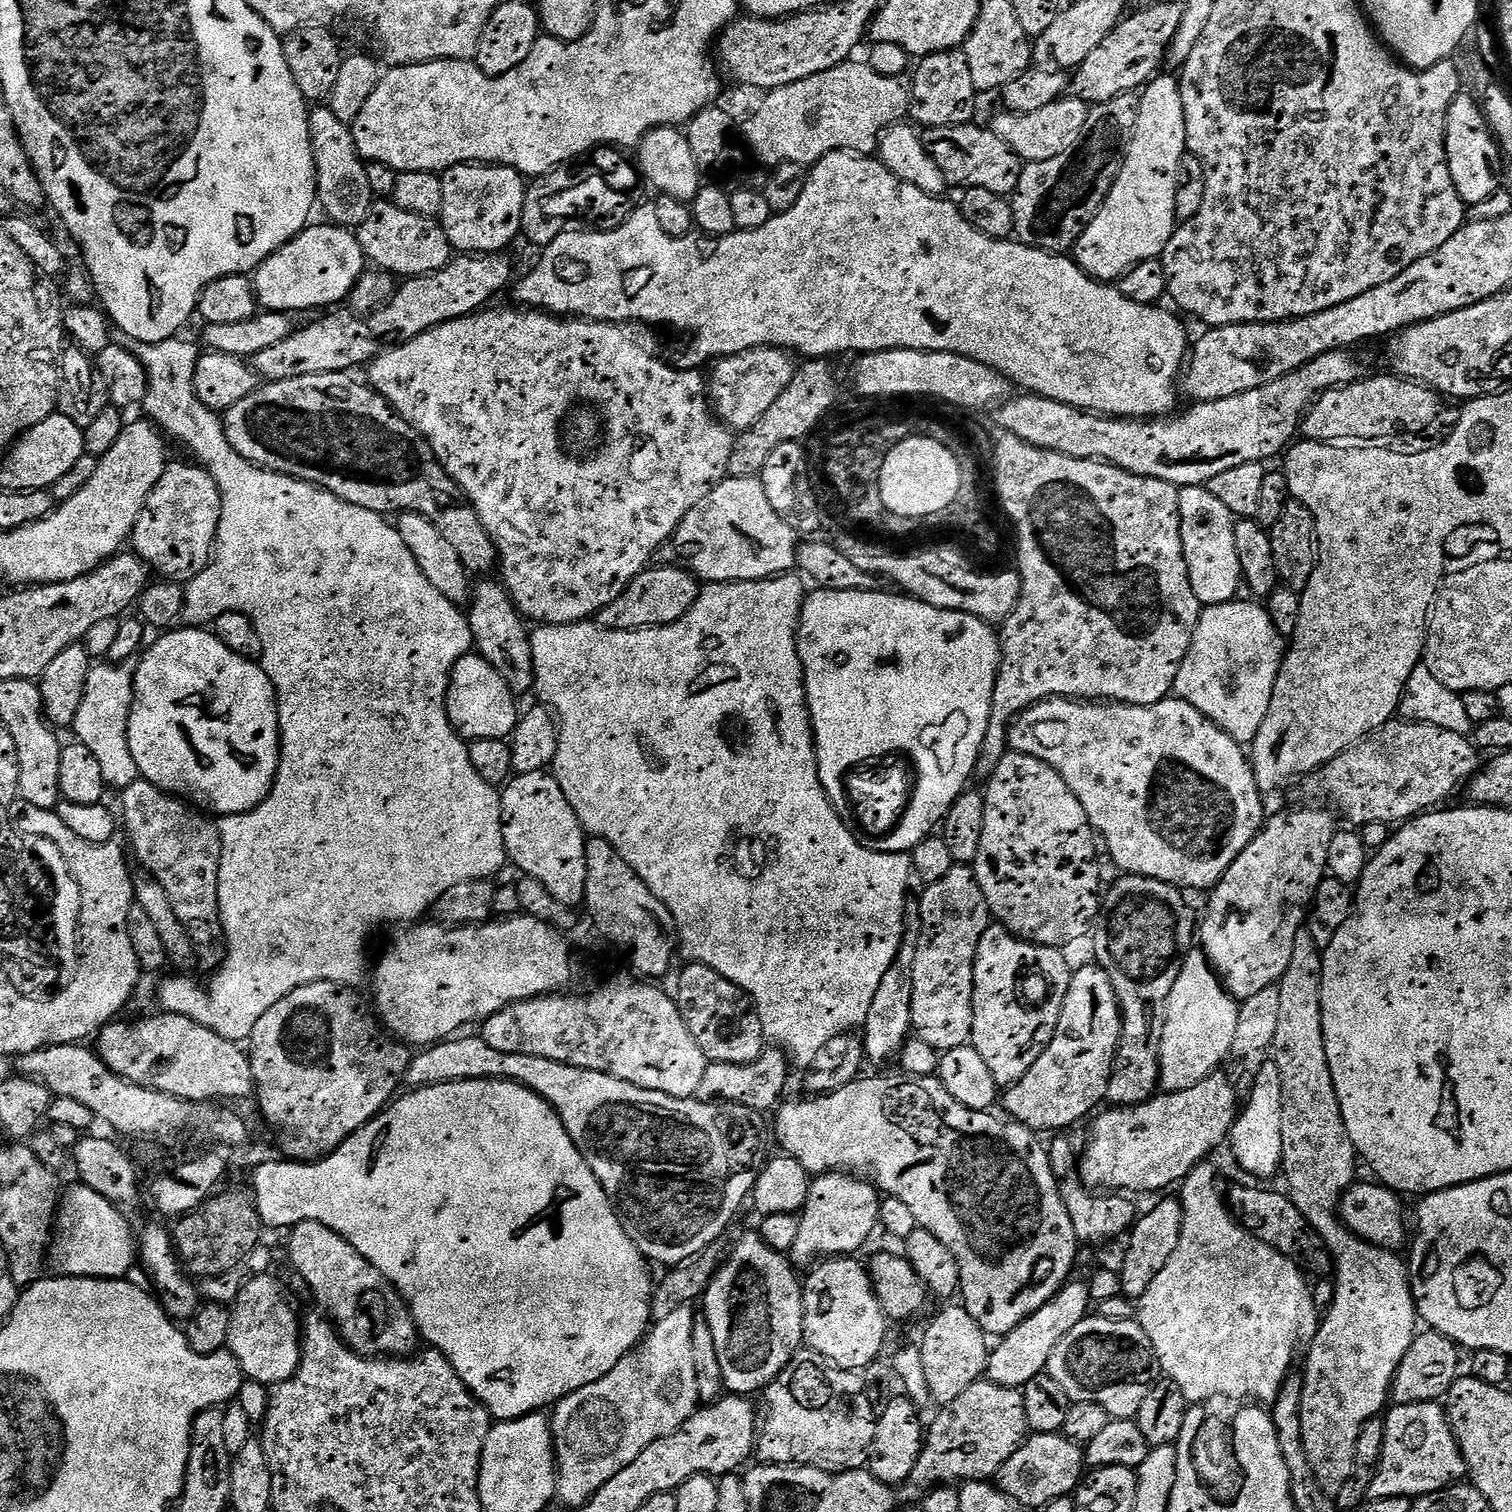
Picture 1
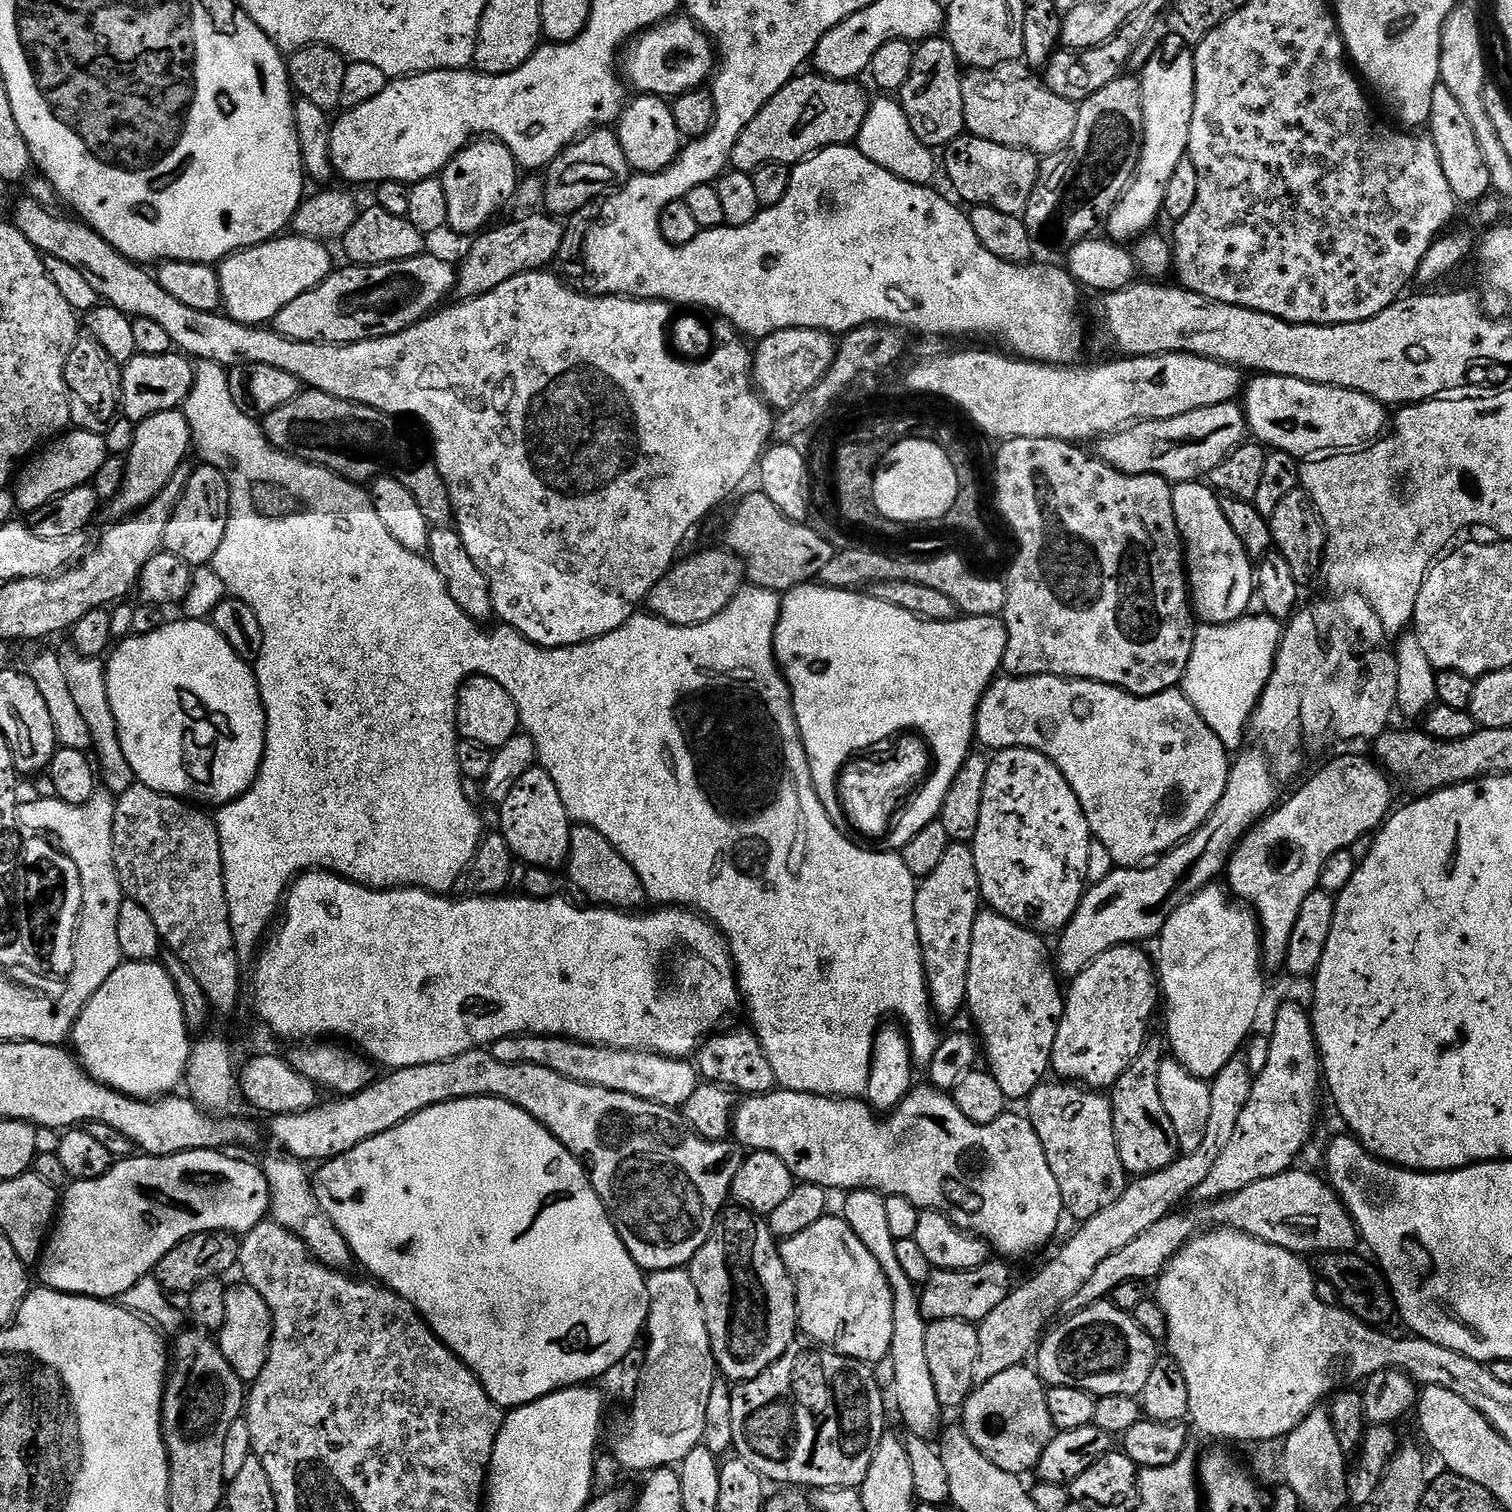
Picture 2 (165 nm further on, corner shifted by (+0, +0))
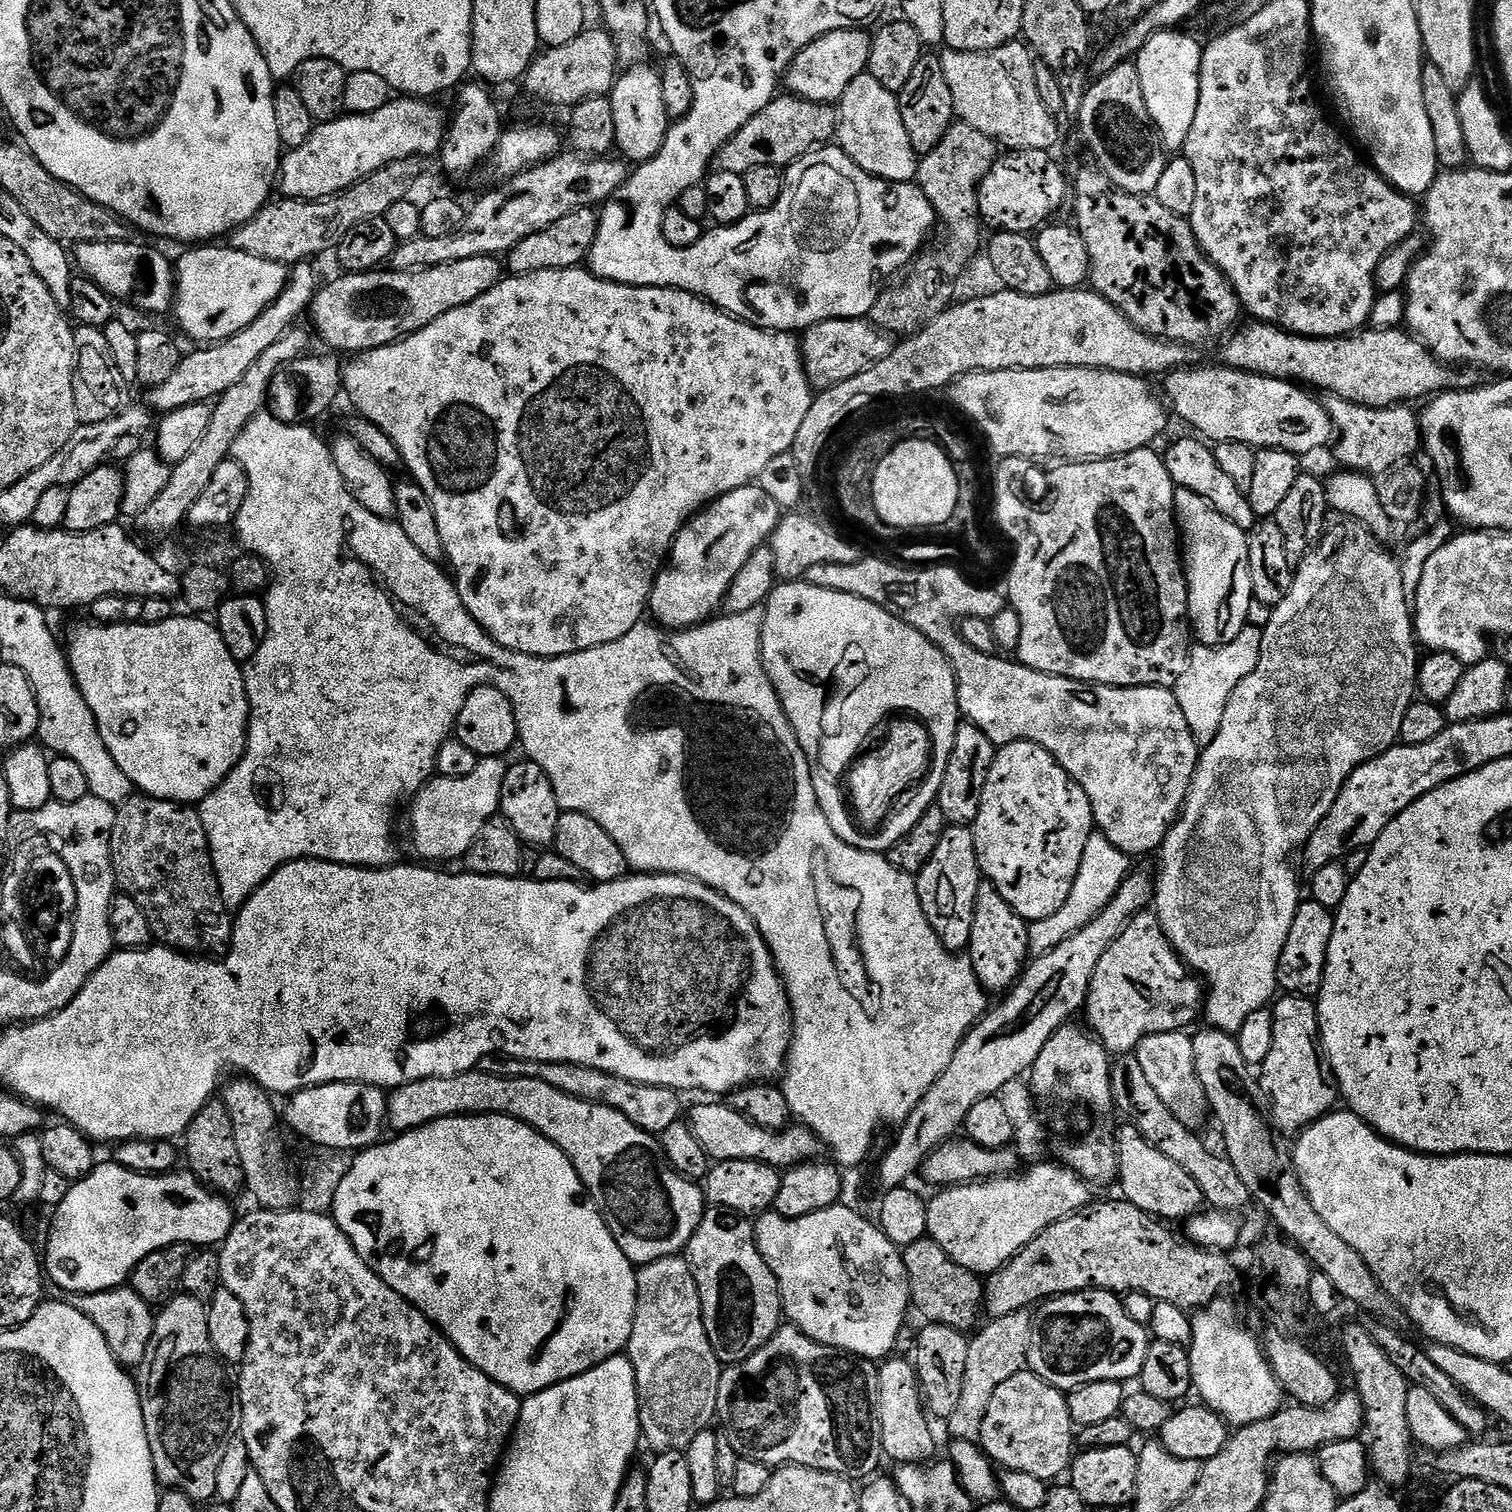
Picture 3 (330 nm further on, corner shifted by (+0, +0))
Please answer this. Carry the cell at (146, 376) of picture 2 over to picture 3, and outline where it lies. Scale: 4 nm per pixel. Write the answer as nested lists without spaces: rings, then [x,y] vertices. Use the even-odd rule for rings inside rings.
[[[308,262],[295,265],[291,269],[288,284],[282,290],[282,294],[278,294],[276,301],[266,310],[262,310],[262,314],[258,314],[258,318],[254,318],[254,322],[250,322],[246,330],[234,334],[228,340],[220,341],[219,344],[197,347],[197,352],[192,352],[189,356],[187,353],[181,359],[178,370],[174,370],[174,374],[170,374],[166,382],[143,393],[145,395],[143,403],[153,413],[163,414],[178,410],[182,406],[215,401],[223,392],[230,390],[230,386],[234,386],[234,382],[238,382],[238,378],[242,378],[242,374],[250,370],[250,365],[263,352],[270,350],[274,342],[278,342],[286,333],[297,327],[299,320],[296,319],[311,309],[312,300],[318,291],[316,272],[312,266]]]

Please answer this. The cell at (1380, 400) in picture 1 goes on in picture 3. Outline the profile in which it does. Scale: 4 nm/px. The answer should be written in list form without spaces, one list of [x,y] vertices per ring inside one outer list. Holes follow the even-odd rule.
[[[1219,367],[1196,368],[1193,372],[1177,370],[1163,381],[1171,411],[1176,411],[1190,427],[1197,428],[1201,437],[1212,442],[1242,442],[1257,450],[1277,448],[1301,458],[1333,443],[1331,416],[1325,405],[1311,396],[1311,391],[1296,382]]]

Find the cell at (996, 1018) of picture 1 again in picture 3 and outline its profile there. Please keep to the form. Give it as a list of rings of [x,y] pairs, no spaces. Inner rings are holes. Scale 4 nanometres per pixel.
[[[987,882],[980,883],[974,910],[974,930],[970,930],[966,955],[972,962],[972,969],[981,988],[992,994],[1000,991],[1003,993],[1011,989],[1012,985],[1020,979],[1030,960],[1029,927],[1029,921],[1016,913],[1010,906],[1010,902],[1006,902],[1006,898],[998,894],[994,885]]]

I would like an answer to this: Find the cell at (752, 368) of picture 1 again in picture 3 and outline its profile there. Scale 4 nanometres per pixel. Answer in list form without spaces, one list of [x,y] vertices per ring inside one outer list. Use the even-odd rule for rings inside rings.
[[[868,318],[827,320],[811,324],[803,329],[800,340],[804,372],[816,390],[833,388],[838,386],[838,382],[846,382],[846,378],[854,378],[854,374],[862,374],[862,370],[874,366],[874,362],[882,362],[882,358],[892,353],[893,347],[893,337],[880,331]]]

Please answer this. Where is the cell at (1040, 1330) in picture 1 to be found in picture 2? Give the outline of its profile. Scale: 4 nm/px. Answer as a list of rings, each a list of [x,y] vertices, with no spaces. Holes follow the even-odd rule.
[[[1289,1170],[1274,1178],[1254,1182],[1246,1190],[1238,1190],[1233,1196],[1223,1200],[1205,1203],[1197,1212],[1173,1211],[1172,1215],[1154,1222],[1150,1230],[1138,1234],[1130,1246],[1122,1246],[1118,1254],[1110,1254],[1090,1274],[1090,1282],[1070,1298],[1066,1308],[1069,1313],[1081,1312],[1091,1304],[1107,1301],[1115,1288],[1122,1282],[1155,1281],[1167,1268],[1168,1263],[1184,1249],[1184,1245],[1197,1235],[1198,1230],[1211,1229],[1213,1226],[1233,1228],[1250,1234],[1267,1244],[1282,1246],[1301,1258],[1309,1258],[1317,1252],[1357,1251],[1356,1244],[1361,1243],[1360,1231],[1348,1213],[1348,1207],[1340,1201],[1340,1195],[1332,1189],[1327,1179],[1315,1176],[1312,1172]]]

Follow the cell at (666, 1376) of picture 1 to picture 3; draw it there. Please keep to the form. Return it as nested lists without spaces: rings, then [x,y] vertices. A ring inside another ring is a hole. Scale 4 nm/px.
[[[667,1256],[643,1265],[636,1274],[636,1327],[628,1343],[631,1351],[644,1352],[642,1364],[642,1436],[660,1452],[687,1449],[688,1443],[717,1419],[718,1386],[722,1365],[710,1346],[700,1305],[698,1286],[687,1259]]]

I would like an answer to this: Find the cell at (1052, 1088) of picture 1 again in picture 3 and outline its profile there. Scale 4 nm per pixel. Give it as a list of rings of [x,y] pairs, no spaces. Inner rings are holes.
[[[1145,910],[1136,913],[1126,930],[1122,930],[1122,934],[1106,950],[1106,954],[1102,954],[1088,987],[1086,1024],[1104,1043],[1109,1053],[1132,1054],[1148,1036],[1187,1029],[1187,1024],[1194,1023],[1196,1016],[1198,1020],[1205,999],[1206,992],[1202,987],[1201,977],[1197,976],[1173,950],[1155,911]]]

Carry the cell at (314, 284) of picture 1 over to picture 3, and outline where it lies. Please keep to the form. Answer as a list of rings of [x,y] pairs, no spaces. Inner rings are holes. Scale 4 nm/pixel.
[[[196,246],[174,264],[176,293],[174,313],[180,328],[192,340],[211,346],[246,330],[288,284],[289,269],[278,262],[238,252],[231,246]]]

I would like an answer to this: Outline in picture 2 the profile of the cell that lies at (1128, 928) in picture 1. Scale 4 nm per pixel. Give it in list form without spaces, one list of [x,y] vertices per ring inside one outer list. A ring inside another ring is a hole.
[[[1156,1034],[1149,1035],[1138,1058],[1130,1062],[1130,1066],[1118,1077],[1110,1089],[1114,1134],[1118,1142],[1118,1158],[1122,1158],[1122,1166],[1133,1177],[1145,1176],[1151,1172],[1169,1168],[1181,1155],[1178,1134],[1174,1134],[1174,1122],[1170,1122],[1170,1114],[1166,1114],[1166,1106],[1162,1106],[1162,1094],[1158,1090],[1158,1070],[1166,1059],[1166,1048],[1162,1040],[1161,1044]]]

